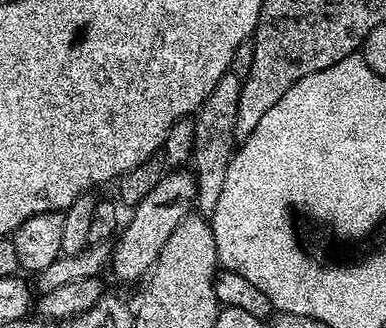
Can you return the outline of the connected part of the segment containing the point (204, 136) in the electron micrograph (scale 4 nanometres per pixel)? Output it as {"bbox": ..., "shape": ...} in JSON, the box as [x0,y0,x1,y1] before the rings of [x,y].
{"bbox":[191,72,242,218],"shape":[[[230,72],[223,75],[195,116],[195,148],[193,149],[191,164],[194,177],[197,179],[195,208],[202,217],[211,218],[213,216],[215,207],[219,202],[220,193],[223,192],[227,168],[233,158],[236,145],[234,128],[239,96],[242,94],[241,84],[242,79],[237,74]]]}

